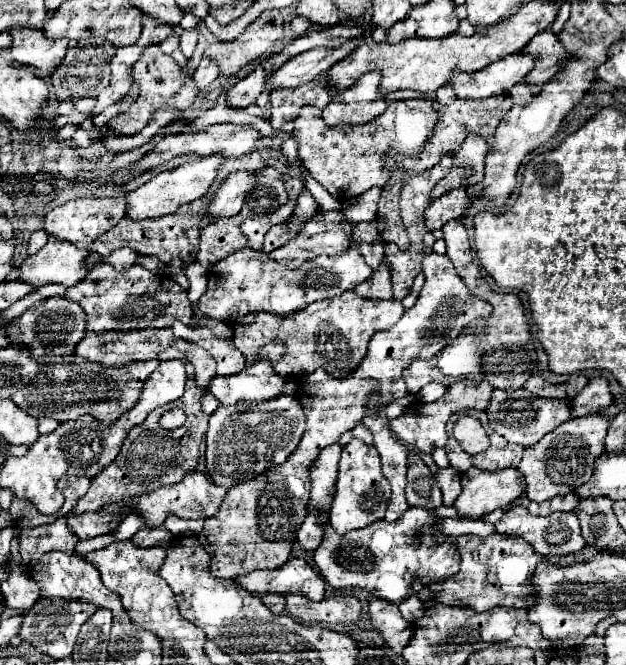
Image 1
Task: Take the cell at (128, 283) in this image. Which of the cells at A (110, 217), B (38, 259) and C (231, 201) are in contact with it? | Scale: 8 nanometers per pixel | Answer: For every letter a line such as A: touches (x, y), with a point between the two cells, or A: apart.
A: apart
B: touches (81, 280)
C: apart

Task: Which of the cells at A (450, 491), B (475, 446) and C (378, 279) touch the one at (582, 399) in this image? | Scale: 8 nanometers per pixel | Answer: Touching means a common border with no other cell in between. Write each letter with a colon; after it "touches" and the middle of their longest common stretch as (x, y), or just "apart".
A: apart
B: apart
C: apart

